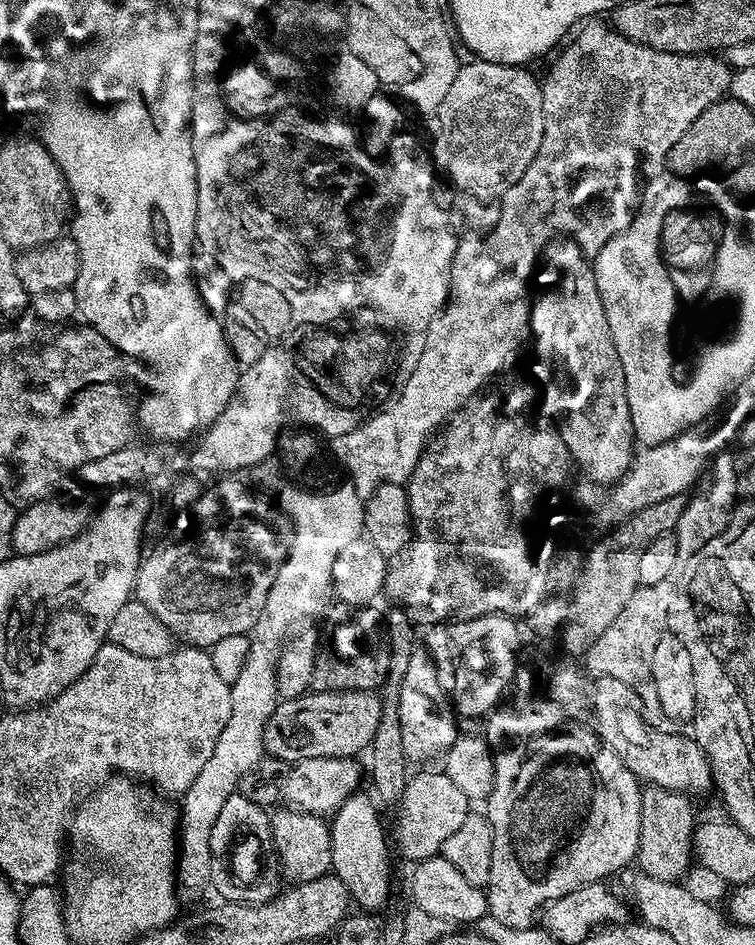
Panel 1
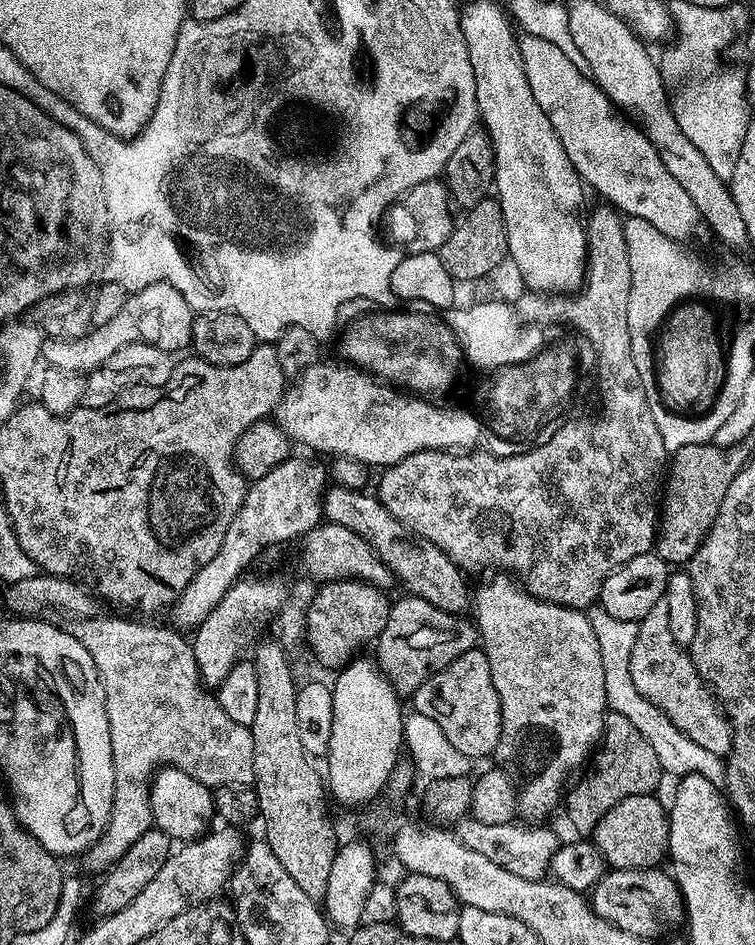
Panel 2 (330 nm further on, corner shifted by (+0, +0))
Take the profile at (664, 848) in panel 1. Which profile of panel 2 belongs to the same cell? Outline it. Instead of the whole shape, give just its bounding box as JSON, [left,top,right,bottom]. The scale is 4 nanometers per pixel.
[566,711,662,836]

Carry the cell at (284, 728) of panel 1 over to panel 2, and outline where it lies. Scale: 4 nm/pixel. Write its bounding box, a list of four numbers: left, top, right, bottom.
[374,594,478,698]

